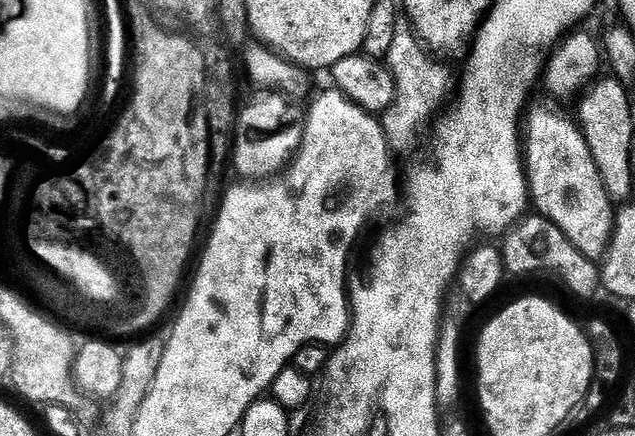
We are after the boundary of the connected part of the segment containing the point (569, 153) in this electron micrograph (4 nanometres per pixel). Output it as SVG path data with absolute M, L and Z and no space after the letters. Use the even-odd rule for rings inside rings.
M554 103L529 104L524 115L524 166L528 180L528 195L536 206L537 214L551 219L584 253L584 257L595 261L605 256L610 239L614 236L614 220L616 218L616 207L609 193L604 189L604 181L600 177L600 169L596 167L596 161L592 157L592 149L588 147L588 141L584 137L581 126L573 118L570 119Z

